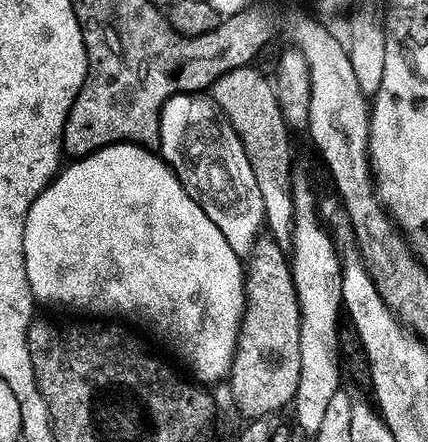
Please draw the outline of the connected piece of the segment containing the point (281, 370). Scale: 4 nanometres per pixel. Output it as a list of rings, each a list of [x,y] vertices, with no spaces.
[[[271,238],[251,245],[252,257],[246,260],[244,273],[244,309],[240,318],[240,333],[236,336],[236,352],[232,356],[232,368],[228,371],[226,385],[232,391],[232,400],[244,418],[270,416],[279,413],[293,403],[298,388],[299,370],[299,300],[289,269],[286,252]]]

